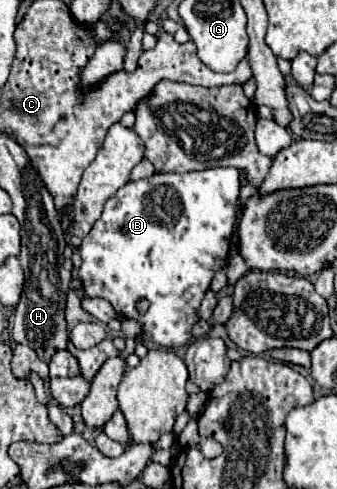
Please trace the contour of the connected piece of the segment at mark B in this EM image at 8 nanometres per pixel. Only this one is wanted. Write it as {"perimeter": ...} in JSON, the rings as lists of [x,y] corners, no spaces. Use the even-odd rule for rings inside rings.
{"perimeter":[[[214,167],[214,169],[204,169],[204,171],[188,171],[188,173],[154,173],[148,179],[140,179],[140,181],[130,181],[124,187],[120,187],[104,205],[104,211],[100,215],[100,219],[92,225],[92,231],[82,239],[80,245],[80,255],[82,255],[82,265],[78,269],[78,275],[84,283],[84,297],[100,297],[112,303],[112,307],[128,319],[134,319],[142,325],[142,333],[140,337],[146,341],[154,341],[160,347],[168,347],[168,349],[176,349],[182,345],[188,345],[192,341],[192,325],[200,319],[198,317],[198,307],[206,295],[206,291],[210,289],[210,281],[212,275],[222,269],[226,265],[226,257],[230,251],[230,239],[234,233],[234,225],[236,225],[236,211],[238,211],[238,195],[240,195],[240,171],[234,167]],[[138,299],[148,299],[150,301],[150,309],[140,315],[136,311],[136,301]]]}

